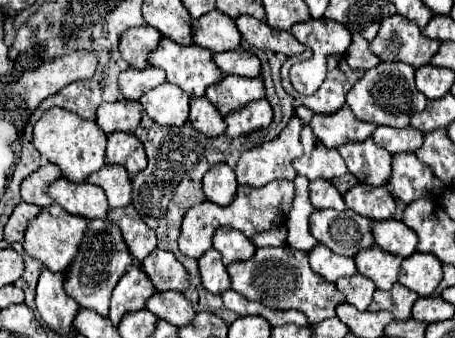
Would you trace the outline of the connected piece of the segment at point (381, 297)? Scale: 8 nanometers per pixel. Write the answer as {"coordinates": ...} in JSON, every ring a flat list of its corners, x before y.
{"coordinates":[[399,283,393,285,391,291,377,289,373,295,373,301,369,305,369,311,389,311,397,321,411,319,411,307,419,295,401,287]]}

